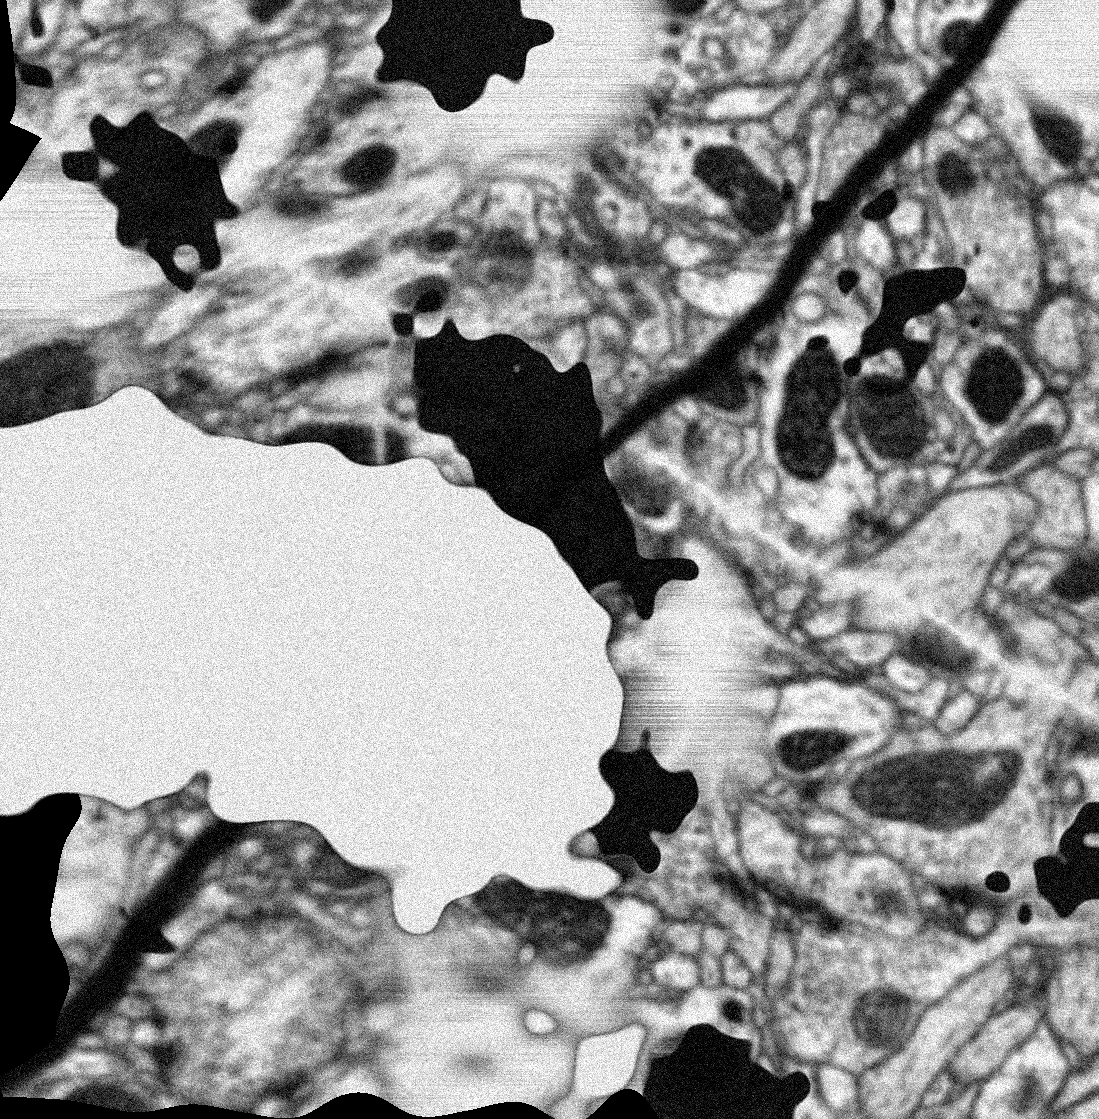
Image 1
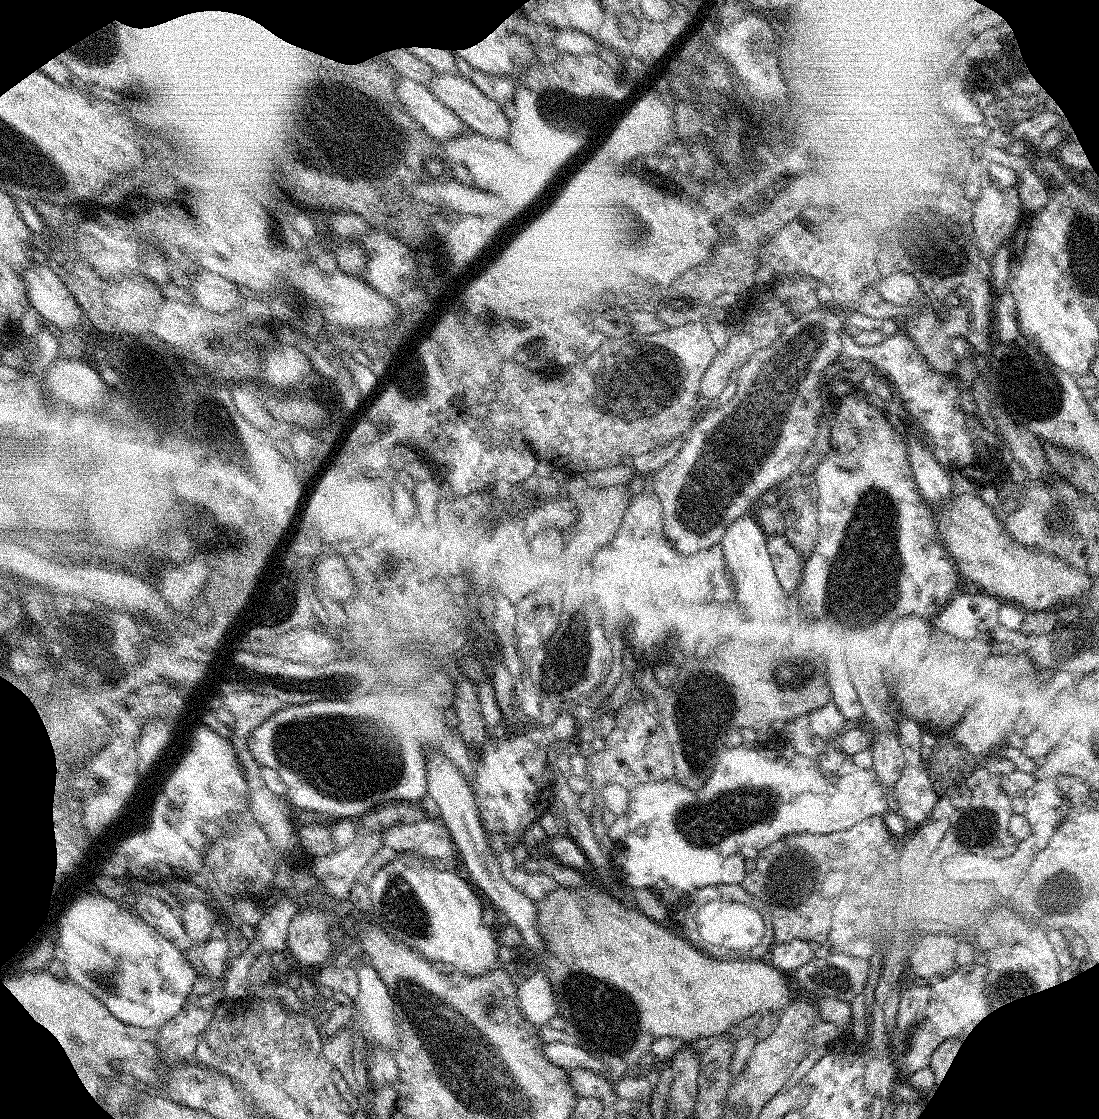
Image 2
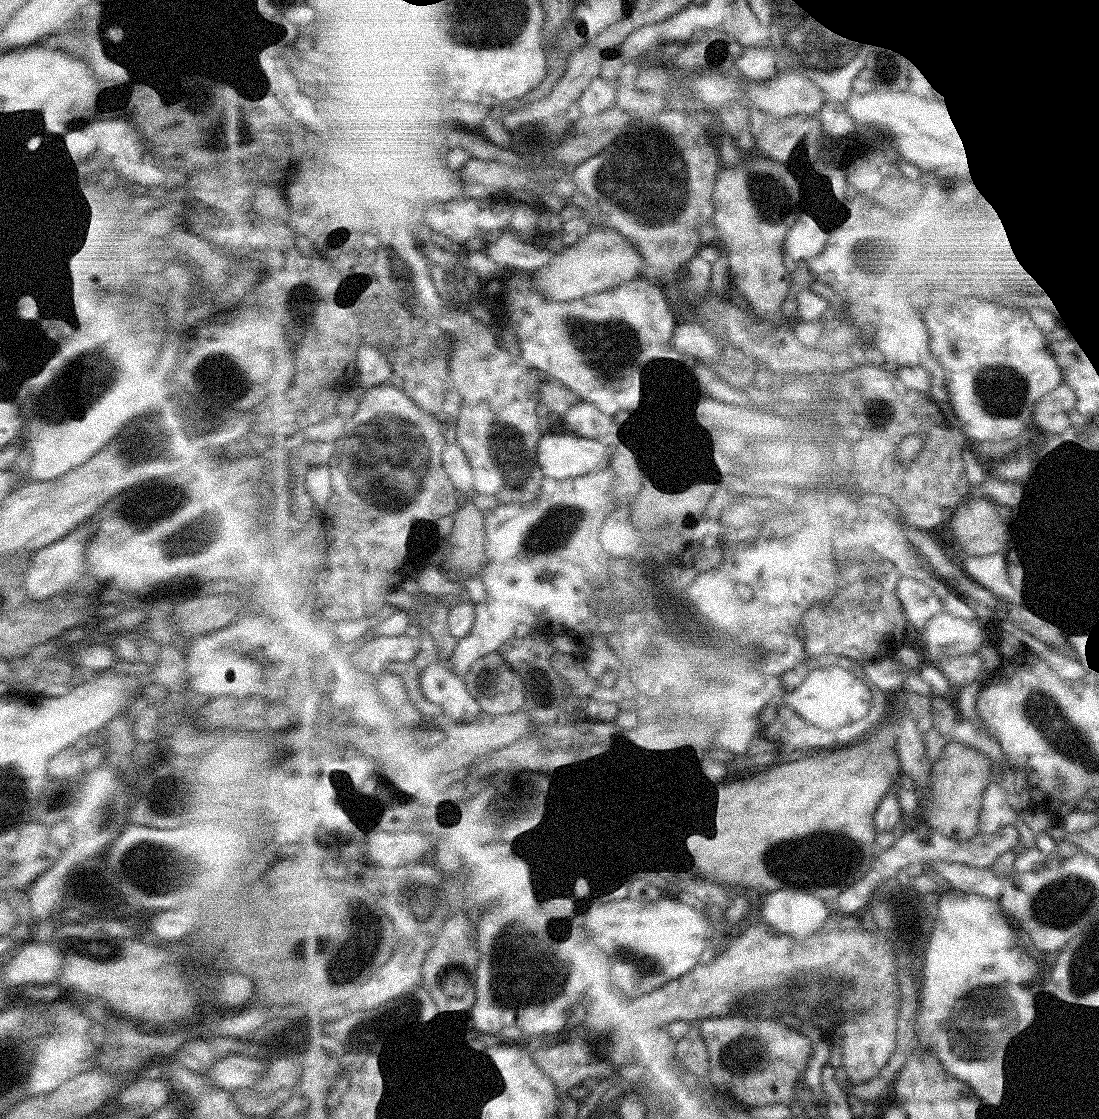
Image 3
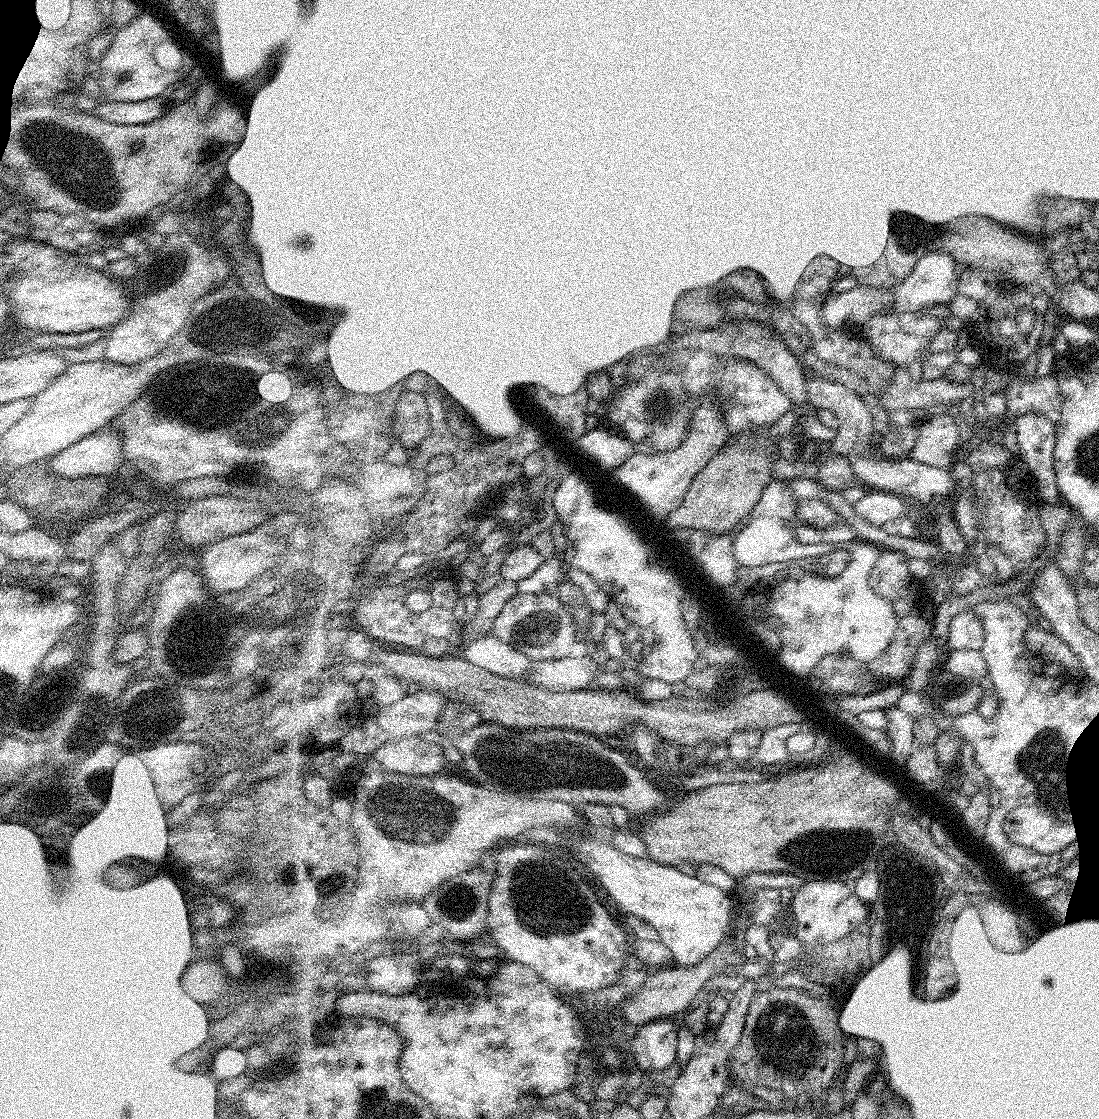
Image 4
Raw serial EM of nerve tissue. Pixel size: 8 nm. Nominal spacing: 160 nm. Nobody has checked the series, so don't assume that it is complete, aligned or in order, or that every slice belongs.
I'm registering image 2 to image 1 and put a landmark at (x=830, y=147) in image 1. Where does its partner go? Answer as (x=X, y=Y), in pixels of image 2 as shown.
(x=941, y=641)

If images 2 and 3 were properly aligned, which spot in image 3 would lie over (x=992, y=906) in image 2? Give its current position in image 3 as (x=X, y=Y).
(x=966, y=452)

